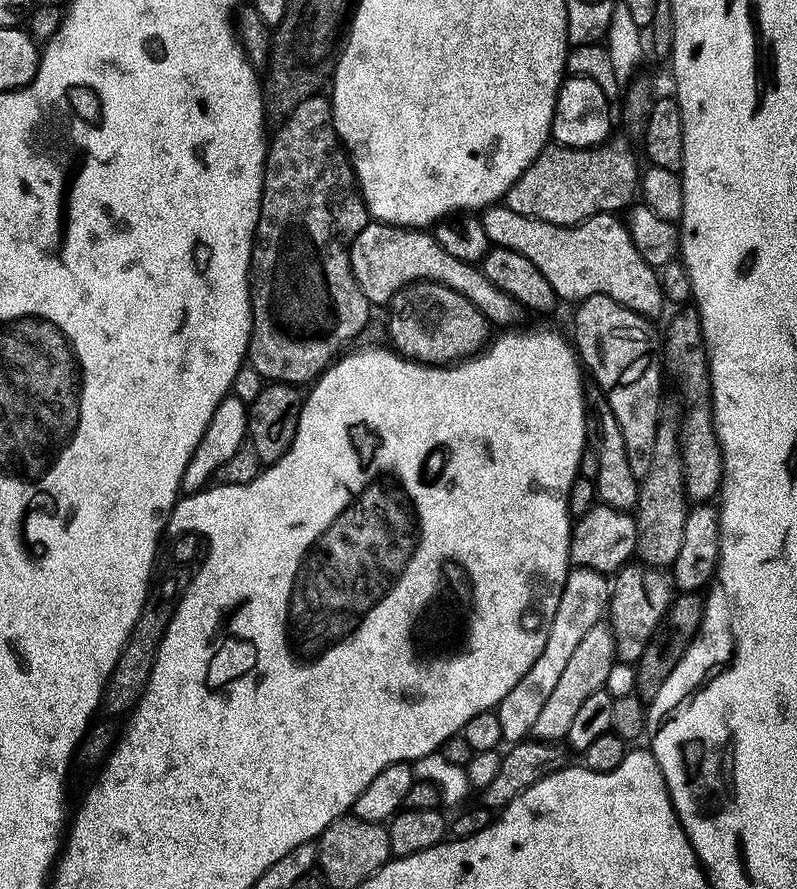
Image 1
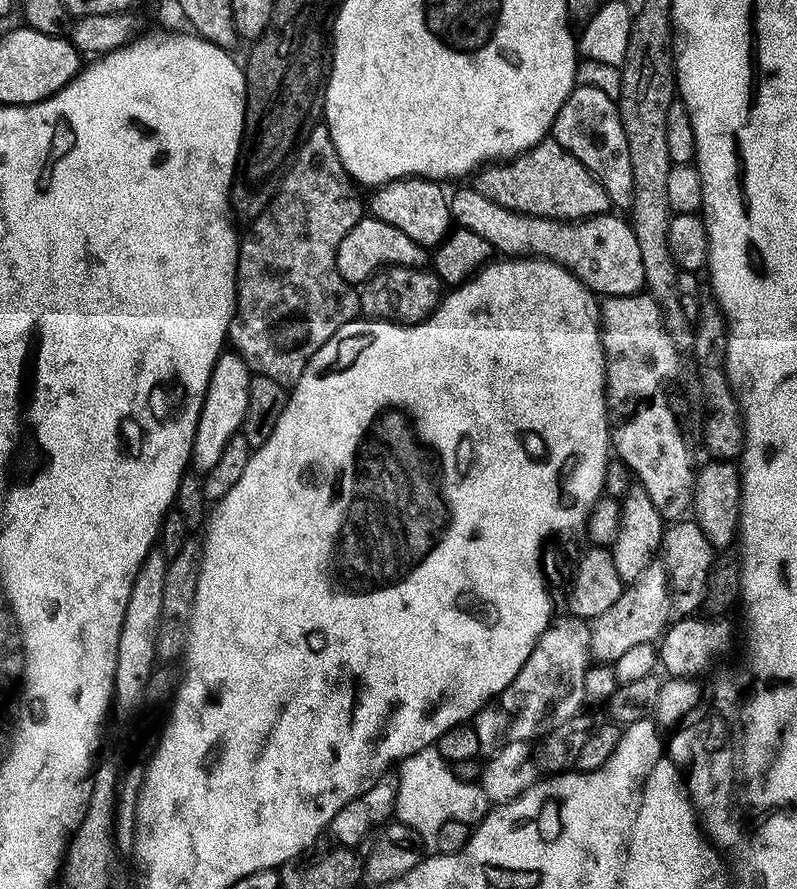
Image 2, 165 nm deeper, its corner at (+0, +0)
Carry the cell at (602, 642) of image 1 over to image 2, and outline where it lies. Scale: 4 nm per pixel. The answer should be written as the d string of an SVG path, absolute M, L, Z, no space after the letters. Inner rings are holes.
M654 562L633 584L627 585L624 593L594 621L590 627L590 656L596 662L615 662L626 650L643 643L652 644L661 639L670 624L670 589L664 565Z

